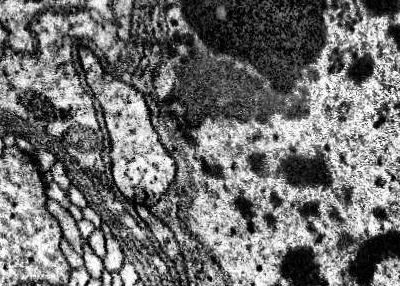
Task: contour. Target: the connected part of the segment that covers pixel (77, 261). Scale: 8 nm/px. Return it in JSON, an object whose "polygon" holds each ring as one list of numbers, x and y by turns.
{"polygon":[[65,238,61,240,61,250,68,259,69,265,73,265,74,269,77,269,84,265,82,256,77,255,77,253,70,246,69,241,67,241]]}

